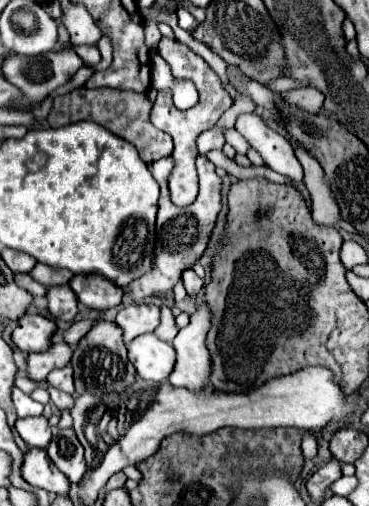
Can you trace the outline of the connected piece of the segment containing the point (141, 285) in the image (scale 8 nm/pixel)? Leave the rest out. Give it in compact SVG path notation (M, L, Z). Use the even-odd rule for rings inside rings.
M166 156L154 164L150 164L148 168L152 168L152 176L156 178L156 182L160 184L160 204L158 204L158 218L156 218L156 246L154 246L154 262L150 272L146 272L144 276L140 276L138 280L134 280L132 284L126 286L128 296L134 304L142 304L152 296L166 296L172 292L172 288L176 286L176 282L180 280L182 272L192 268L198 258L204 254L210 234L214 230L214 222L216 216L220 212L220 178L214 172L214 164L206 160L206 156L198 156L196 158L196 170L198 170L198 180L200 180L200 192L198 198L186 206L180 208L176 204L172 204L170 200L170 190L168 190L168 178L170 172L174 168L174 160L172 156Z

